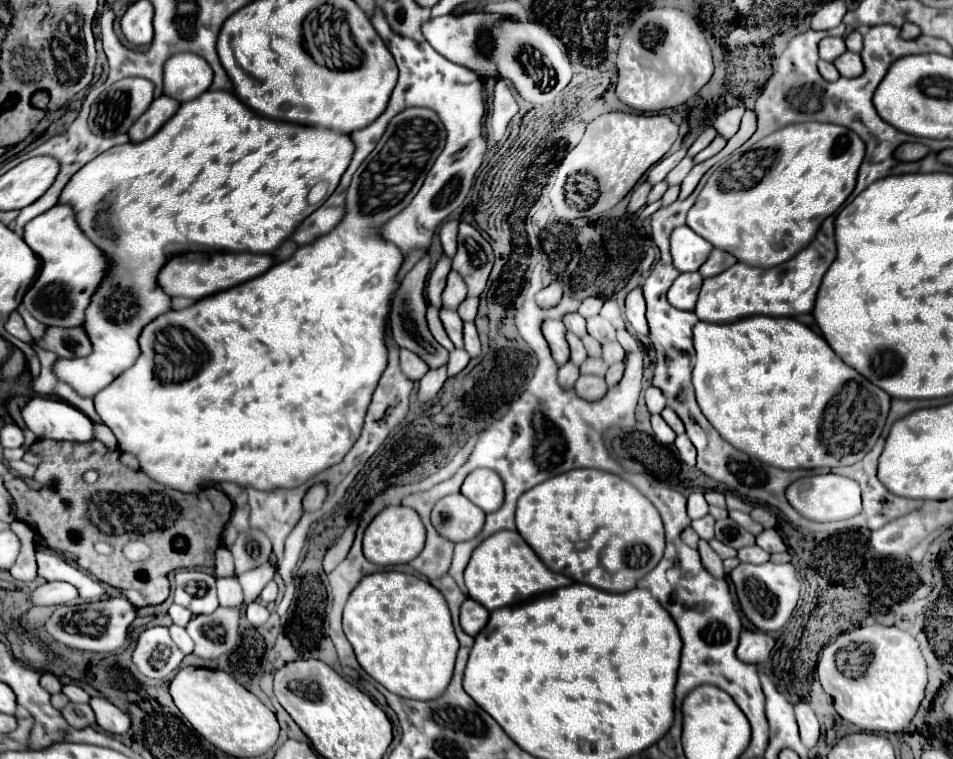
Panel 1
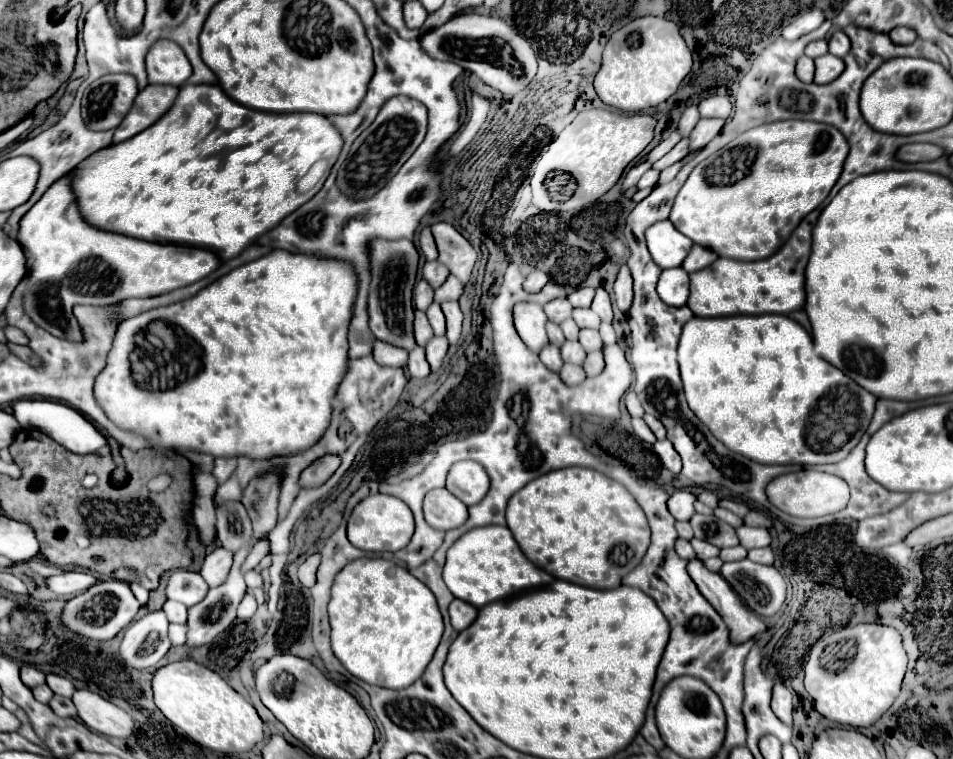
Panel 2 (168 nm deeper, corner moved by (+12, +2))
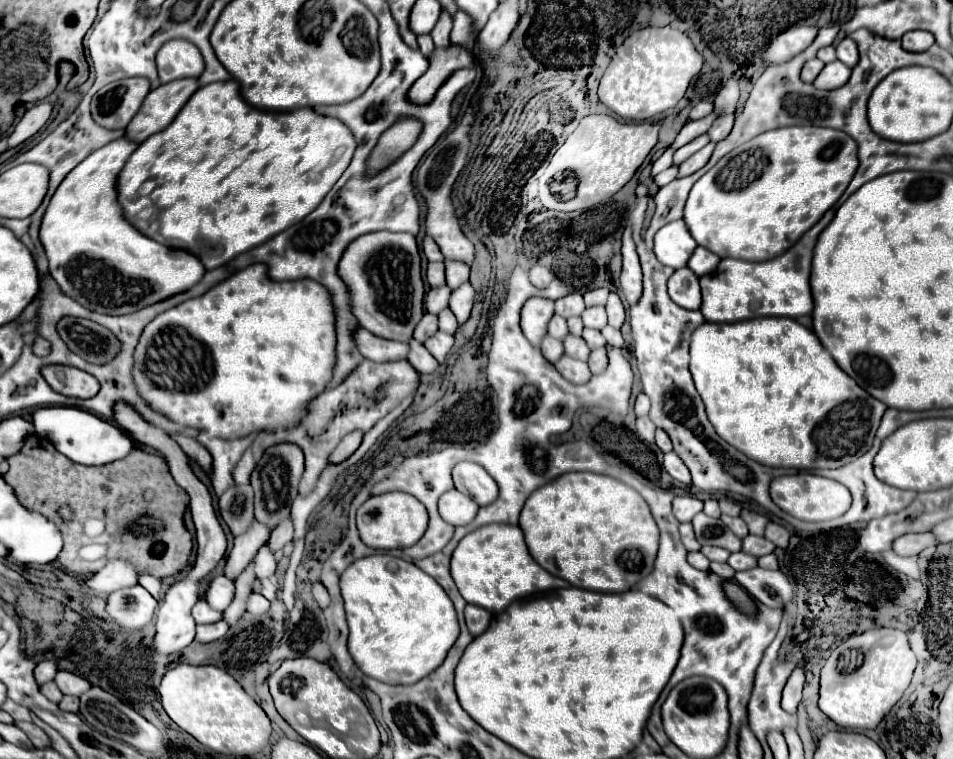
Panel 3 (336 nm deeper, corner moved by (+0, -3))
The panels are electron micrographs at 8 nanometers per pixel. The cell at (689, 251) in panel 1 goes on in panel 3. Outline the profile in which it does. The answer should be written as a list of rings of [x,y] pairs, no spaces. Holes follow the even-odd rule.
[[[676,220],[676,222],[666,224],[654,236],[656,258],[674,270],[686,266],[686,262],[690,260],[690,254],[694,254],[696,246],[698,244],[690,236],[684,220]]]

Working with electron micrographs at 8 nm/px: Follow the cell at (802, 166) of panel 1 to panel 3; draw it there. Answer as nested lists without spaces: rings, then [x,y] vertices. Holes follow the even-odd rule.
[[[820,126],[768,130],[726,154],[692,186],[684,222],[694,240],[720,258],[764,262],[794,246],[838,202],[856,168],[856,142],[842,130]]]

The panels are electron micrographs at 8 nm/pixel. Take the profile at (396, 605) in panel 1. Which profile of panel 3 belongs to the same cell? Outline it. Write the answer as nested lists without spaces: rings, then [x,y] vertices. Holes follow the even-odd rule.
[[[388,554],[366,556],[356,560],[340,576],[342,598],[346,604],[346,620],[350,628],[348,652],[356,666],[370,678],[386,684],[414,684],[434,672],[446,658],[448,650],[456,642],[460,628],[452,600],[444,588],[426,572],[422,572],[412,562],[394,558]]]

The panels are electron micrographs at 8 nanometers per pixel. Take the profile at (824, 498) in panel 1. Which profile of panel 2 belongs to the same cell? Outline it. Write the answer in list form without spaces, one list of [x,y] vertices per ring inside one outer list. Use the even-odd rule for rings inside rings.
[[[802,469],[794,473],[786,473],[770,481],[766,487],[768,501],[778,507],[780,511],[792,515],[792,517],[822,517],[830,515],[836,511],[842,511],[848,503],[848,485],[836,475],[828,475],[822,471],[812,471],[812,469]],[[814,499],[814,501],[806,501]]]

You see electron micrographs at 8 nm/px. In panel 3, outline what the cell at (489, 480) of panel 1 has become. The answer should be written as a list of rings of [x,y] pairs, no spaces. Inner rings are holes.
[[[458,462],[452,470],[454,486],[470,496],[478,506],[488,506],[498,498],[498,484],[494,478],[474,462]]]

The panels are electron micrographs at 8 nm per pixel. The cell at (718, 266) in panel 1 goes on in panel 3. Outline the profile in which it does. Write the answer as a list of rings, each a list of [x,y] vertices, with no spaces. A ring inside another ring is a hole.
[[[698,246],[698,248],[694,250],[694,254],[692,254],[692,258],[688,260],[688,268],[690,268],[696,276],[704,276],[704,274],[708,274],[710,270],[714,270],[714,266],[718,266],[718,262],[720,262],[720,258],[718,258],[714,252]]]

